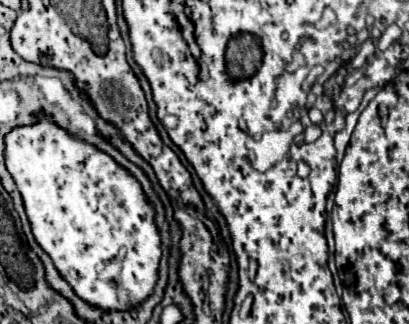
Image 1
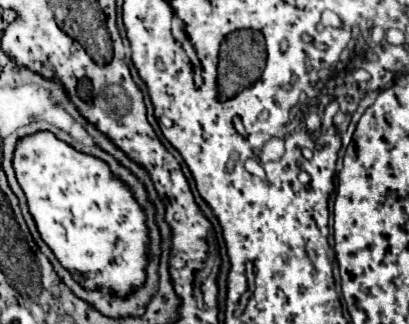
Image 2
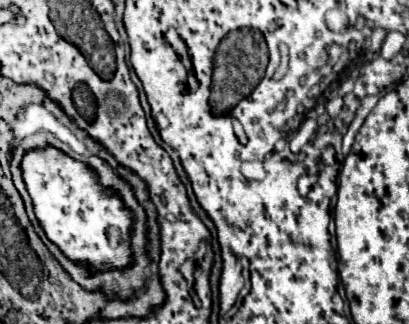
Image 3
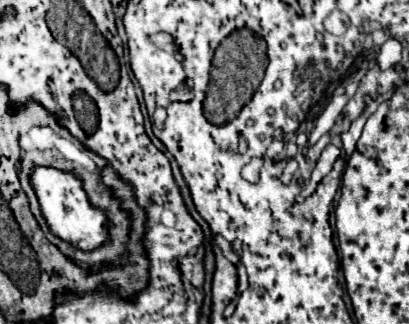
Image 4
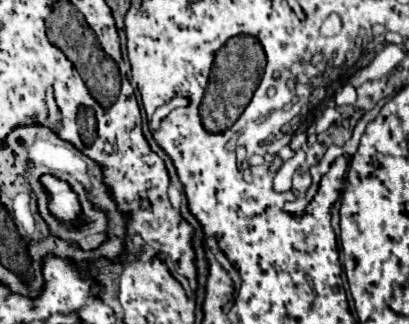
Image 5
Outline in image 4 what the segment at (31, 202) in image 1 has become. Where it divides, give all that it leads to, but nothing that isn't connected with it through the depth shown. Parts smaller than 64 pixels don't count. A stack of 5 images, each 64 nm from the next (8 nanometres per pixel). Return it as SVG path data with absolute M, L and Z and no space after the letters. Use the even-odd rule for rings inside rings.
M36 168L30 182L38 194L42 214L56 236L60 236L62 240L68 240L70 244L74 244L82 250L92 250L106 240L104 212L100 212L88 204L88 198L80 186L80 180L76 180L68 172L60 172L54 168Z

